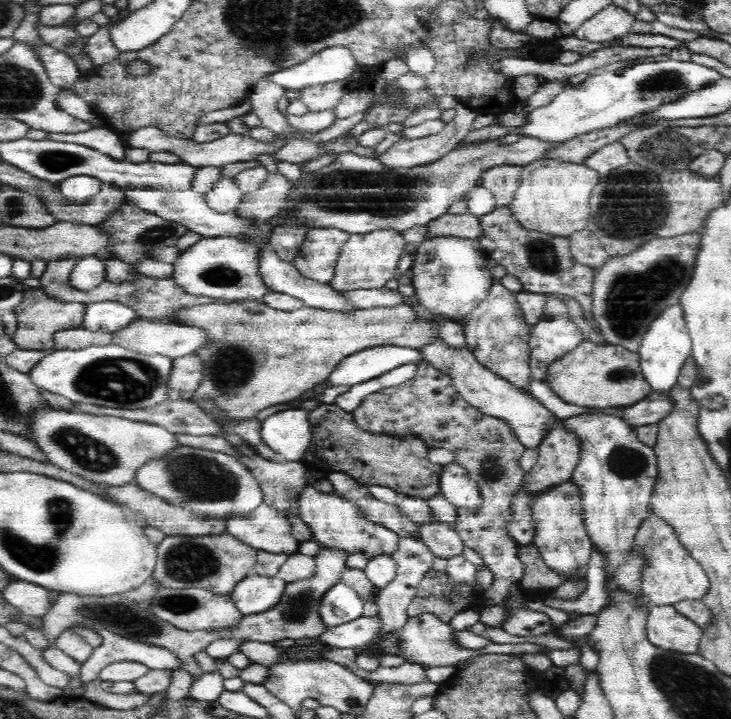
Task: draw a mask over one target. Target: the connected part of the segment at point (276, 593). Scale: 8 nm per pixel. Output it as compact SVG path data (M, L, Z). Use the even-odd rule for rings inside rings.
M250 575L236 584L229 596L245 615L260 614L282 602L287 586L288 583L279 576L264 578Z

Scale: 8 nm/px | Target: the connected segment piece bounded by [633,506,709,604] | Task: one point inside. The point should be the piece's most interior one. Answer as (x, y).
(668, 573)

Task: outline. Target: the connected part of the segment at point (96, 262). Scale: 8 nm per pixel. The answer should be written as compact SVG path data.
M86 255L76 258L68 277L68 284L75 290L90 291L102 284L103 278L104 263L102 257Z

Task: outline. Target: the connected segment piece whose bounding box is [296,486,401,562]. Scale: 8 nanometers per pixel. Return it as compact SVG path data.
M310 486L301 497L296 513L311 527L320 541L324 541L332 550L346 553L348 557L362 555L366 562L374 561L380 557L392 558L401 546L401 537L398 533L378 522L369 520L363 508L334 492L324 494Z

